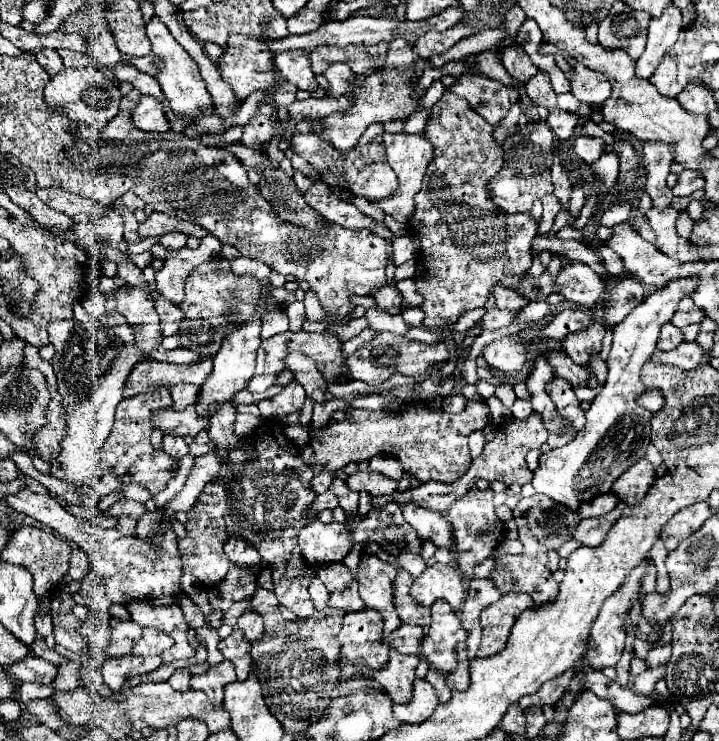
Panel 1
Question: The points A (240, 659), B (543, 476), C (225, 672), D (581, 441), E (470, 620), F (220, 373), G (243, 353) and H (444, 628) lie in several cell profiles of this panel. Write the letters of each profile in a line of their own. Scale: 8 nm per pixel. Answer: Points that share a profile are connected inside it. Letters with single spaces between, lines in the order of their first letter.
A
B D
C
E
F G
H

